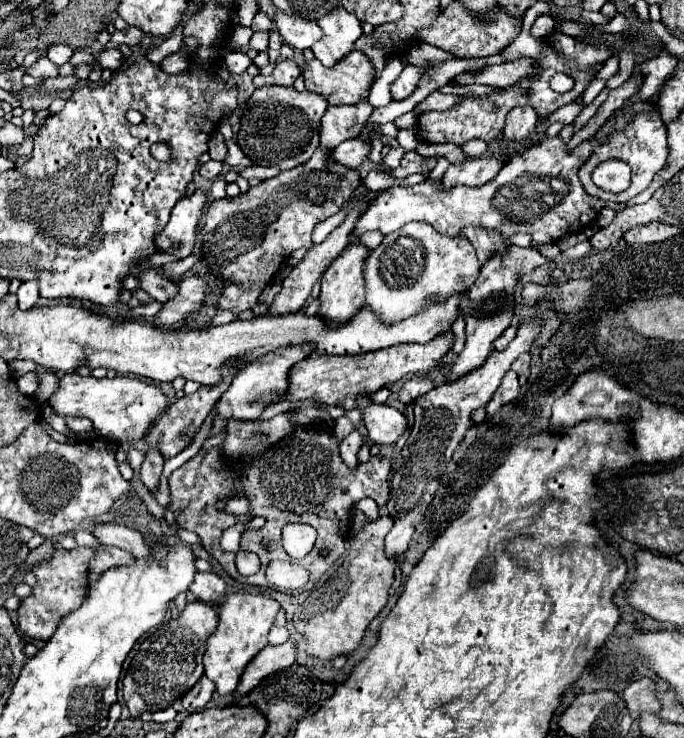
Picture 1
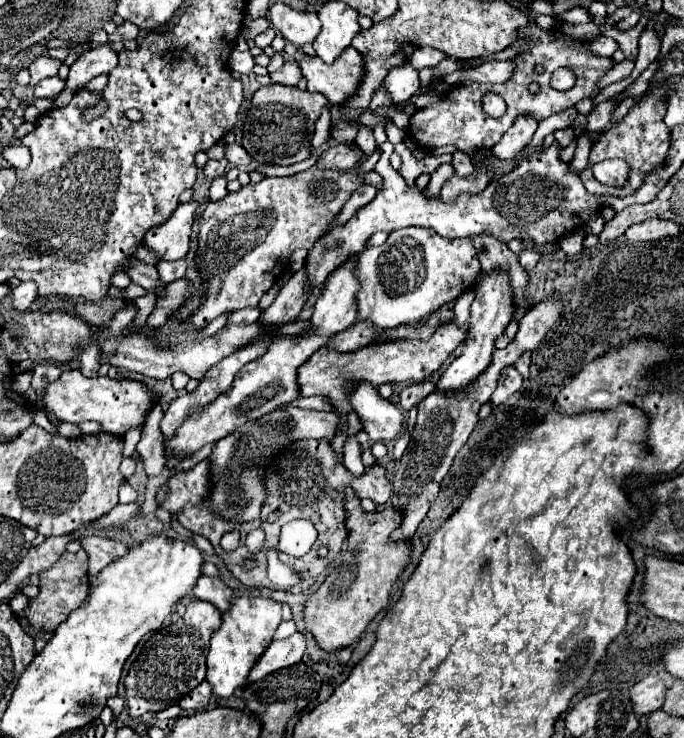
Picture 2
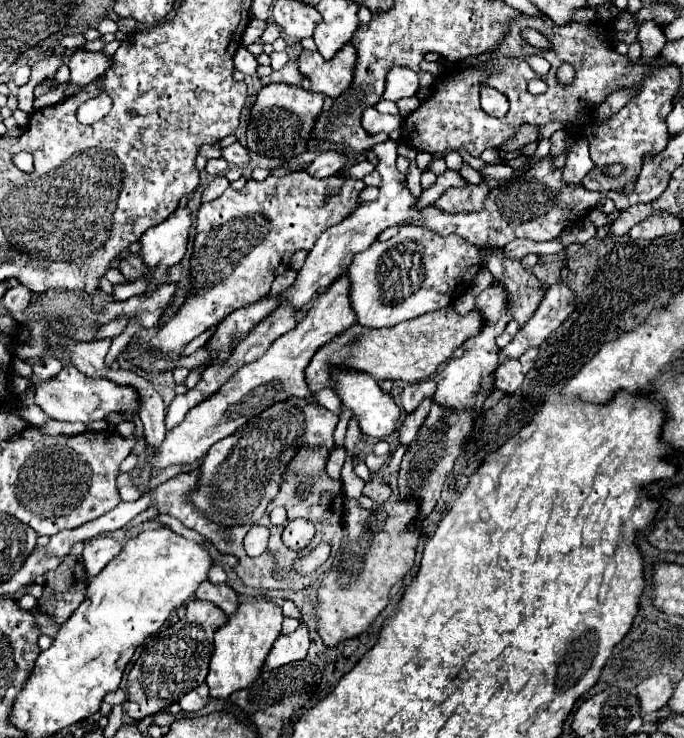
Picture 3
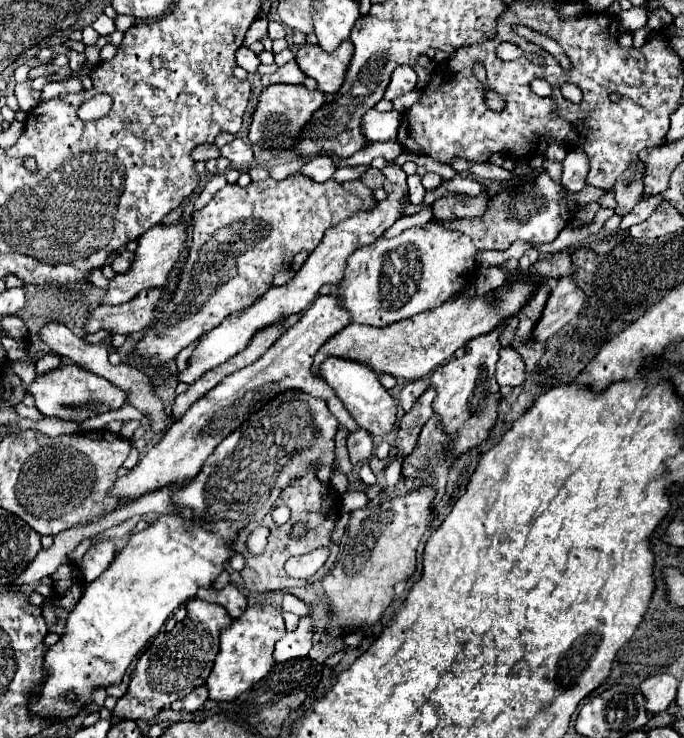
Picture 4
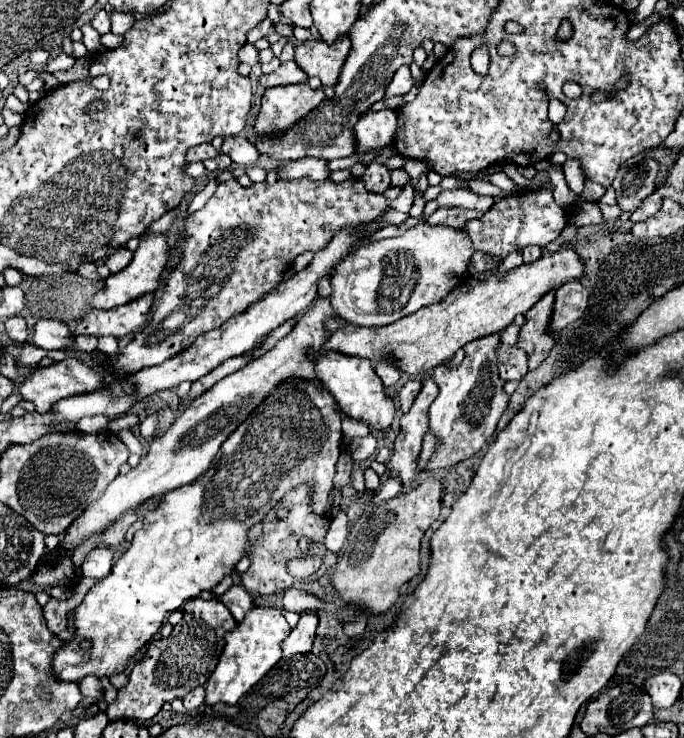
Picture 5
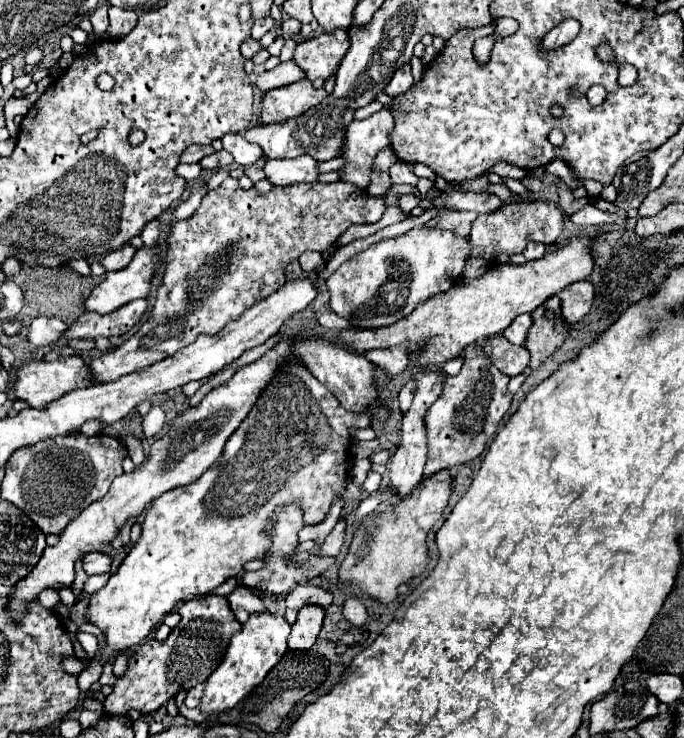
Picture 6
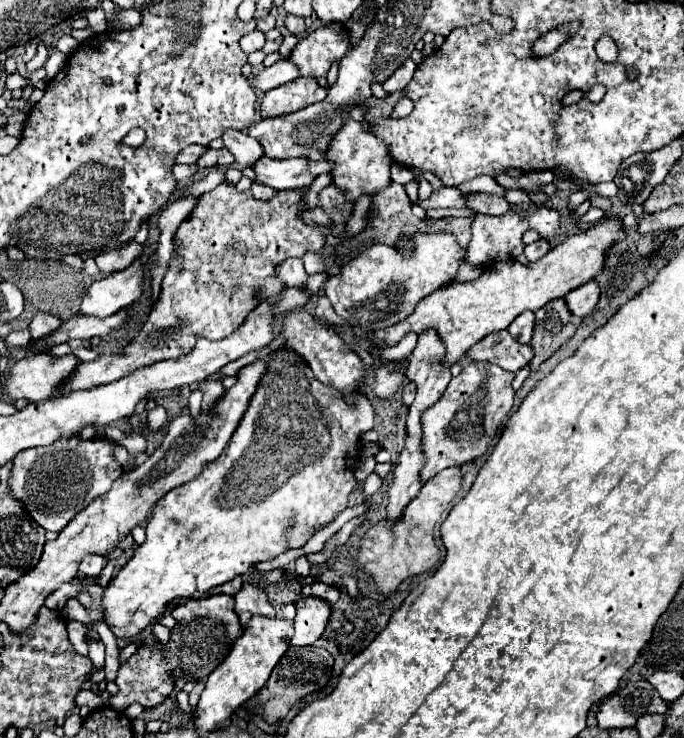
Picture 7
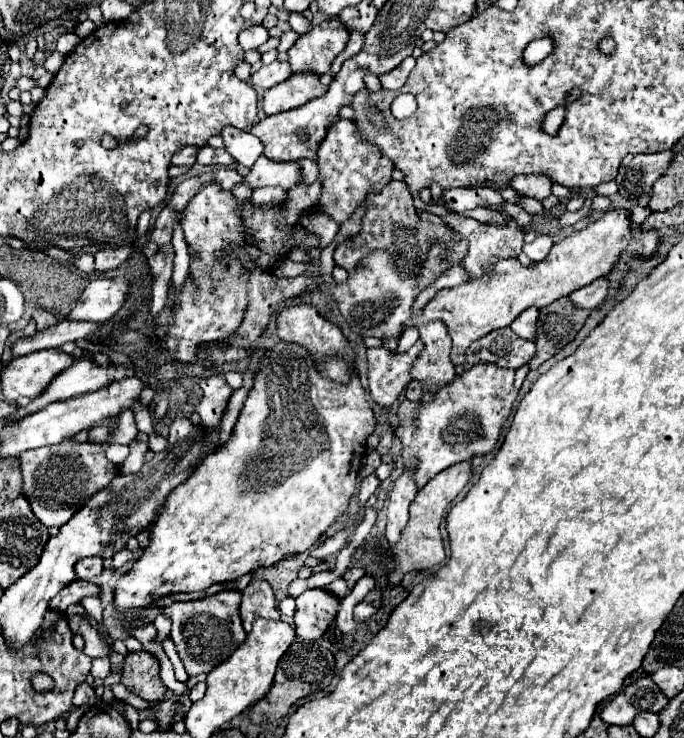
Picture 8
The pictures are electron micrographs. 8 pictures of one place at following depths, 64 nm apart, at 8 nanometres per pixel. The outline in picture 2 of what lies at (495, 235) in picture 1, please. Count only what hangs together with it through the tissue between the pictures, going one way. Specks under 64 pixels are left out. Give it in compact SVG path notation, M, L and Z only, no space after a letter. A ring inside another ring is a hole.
M476 234L472 238L474 248L478 252L478 260L482 264L484 272L490 272L490 268L506 268L512 276L514 288L526 288L528 286L528 274L518 264L518 256L500 240L496 240L490 234Z

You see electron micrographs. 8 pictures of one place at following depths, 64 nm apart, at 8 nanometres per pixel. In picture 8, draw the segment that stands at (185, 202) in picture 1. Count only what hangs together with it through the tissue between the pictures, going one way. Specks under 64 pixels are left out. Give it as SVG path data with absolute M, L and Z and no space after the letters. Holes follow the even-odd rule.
M98 278L88 284L70 312L70 320L106 322L110 320L130 296L130 280L126 278Z

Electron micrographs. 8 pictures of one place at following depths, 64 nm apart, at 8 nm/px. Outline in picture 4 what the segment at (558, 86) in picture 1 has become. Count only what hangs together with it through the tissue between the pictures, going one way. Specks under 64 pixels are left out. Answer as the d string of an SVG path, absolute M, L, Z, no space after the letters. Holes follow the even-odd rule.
M513 26L513 31L519 36L524 37L528 41L532 41L542 49L549 52L551 55L557 58L562 68L566 71L572 68L572 64L568 57L565 55L563 49L554 40L542 35L536 31L532 31L525 26Z

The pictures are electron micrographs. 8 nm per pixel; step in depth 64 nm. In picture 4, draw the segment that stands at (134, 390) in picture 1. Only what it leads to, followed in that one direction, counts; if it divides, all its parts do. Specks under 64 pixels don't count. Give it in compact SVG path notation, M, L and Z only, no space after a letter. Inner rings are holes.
M72 362L62 364L60 368L52 370L48 374L36 376L36 380L28 386L28 392L34 396L36 408L44 416L54 416L60 420L74 420L74 422L84 422L84 420L104 414L108 410L118 410L128 400L128 394L122 392L118 386L110 384L106 378L94 376L92 372L78 368Z

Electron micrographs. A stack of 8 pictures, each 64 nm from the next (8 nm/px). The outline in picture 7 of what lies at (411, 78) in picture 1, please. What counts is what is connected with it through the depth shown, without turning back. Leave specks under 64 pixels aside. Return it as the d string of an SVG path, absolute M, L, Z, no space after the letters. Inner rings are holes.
M408 58L408 60L384 82L384 90L386 90L388 94L398 92L398 90L404 90L404 88L410 84L410 80L412 80L414 70L416 70L416 64Z

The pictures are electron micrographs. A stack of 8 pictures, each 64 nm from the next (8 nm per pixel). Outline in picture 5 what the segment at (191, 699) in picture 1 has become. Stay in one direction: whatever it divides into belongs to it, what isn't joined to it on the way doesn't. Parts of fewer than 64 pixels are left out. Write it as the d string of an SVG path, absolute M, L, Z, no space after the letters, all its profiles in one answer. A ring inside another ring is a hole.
M198 686L198 688L194 688L192 692L188 692L188 694L182 698L182 702L184 702L184 708L186 708L186 710L194 710L194 708L198 708L198 706L204 702L204 696L206 696L206 692L204 692L204 686Z

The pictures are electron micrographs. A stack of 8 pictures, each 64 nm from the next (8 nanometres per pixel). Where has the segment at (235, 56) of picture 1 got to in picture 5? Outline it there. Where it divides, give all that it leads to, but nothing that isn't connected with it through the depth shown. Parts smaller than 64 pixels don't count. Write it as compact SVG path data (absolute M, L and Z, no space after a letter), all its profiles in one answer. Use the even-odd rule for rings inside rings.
M244 44L244 48L238 52L238 60L248 66L254 66L258 64L258 50L252 44Z

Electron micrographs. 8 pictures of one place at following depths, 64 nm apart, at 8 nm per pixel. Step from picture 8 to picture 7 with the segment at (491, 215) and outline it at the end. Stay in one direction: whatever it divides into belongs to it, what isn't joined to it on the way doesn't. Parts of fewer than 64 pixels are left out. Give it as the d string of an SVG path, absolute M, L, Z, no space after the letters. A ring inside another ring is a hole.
M437 208L427 210L428 219L438 219L443 217L468 217L475 216L475 212L468 208L456 209L456 208Z

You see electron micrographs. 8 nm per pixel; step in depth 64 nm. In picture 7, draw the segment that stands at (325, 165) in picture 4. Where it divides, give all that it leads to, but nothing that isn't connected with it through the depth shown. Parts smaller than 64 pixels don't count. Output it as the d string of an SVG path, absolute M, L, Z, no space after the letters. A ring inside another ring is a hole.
M262 156L256 164L256 182L268 184L274 190L290 190L310 186L314 176L308 170L308 158L290 158L290 160L274 160Z

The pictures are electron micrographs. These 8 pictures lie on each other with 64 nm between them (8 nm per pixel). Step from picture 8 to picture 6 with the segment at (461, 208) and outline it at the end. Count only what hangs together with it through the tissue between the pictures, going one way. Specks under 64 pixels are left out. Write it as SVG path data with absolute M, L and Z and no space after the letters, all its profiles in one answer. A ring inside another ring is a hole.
M401 195L398 205L403 211L410 213L417 205L421 205L423 208L430 208L430 204L432 204L430 200L422 200L414 195Z

